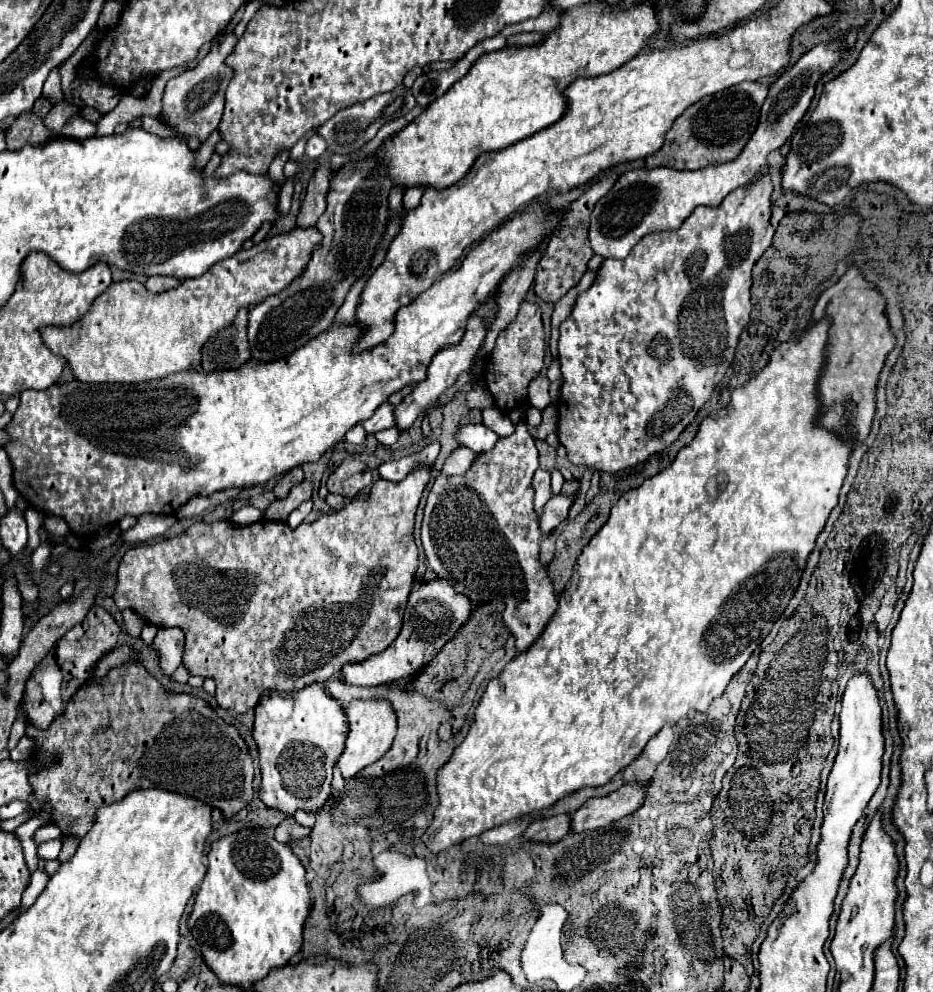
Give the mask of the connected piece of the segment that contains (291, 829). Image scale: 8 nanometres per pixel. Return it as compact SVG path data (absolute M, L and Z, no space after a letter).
M287 818L283 824L281 824L281 830L275 830L275 838L281 840L281 842L289 842L291 838L301 838L301 836L309 836L311 830L303 828L303 826L297 826L293 818Z

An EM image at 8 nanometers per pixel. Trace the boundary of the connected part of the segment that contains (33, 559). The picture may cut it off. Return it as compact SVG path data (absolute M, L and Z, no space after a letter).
M41 544L30 557L31 570L41 570L41 568L47 568L49 564L49 552L51 552L51 546L49 544Z

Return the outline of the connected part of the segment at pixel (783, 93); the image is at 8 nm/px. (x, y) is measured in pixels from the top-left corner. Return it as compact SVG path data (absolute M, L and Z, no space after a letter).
M841 32L827 42L821 42L819 46L805 52L793 66L789 66L777 82L771 84L769 96L761 108L761 118L755 134L743 148L737 160L707 166L701 170L673 170L673 168L653 168L653 170L631 170L625 172L619 182L611 188L607 196L603 196L593 214L591 214L591 228L589 228L589 240L595 254L603 258L625 258L633 246L647 234L659 232L659 230L677 230L685 218L697 208L697 206L719 206L723 198L733 192L739 186L745 186L753 182L753 178L763 170L767 164L769 152L781 148L785 140L793 134L797 122L805 116L813 96L815 86L821 80L821 76L829 74L839 62L843 62L849 54L849 46L843 46L839 50L831 50L831 44L845 42L845 34Z

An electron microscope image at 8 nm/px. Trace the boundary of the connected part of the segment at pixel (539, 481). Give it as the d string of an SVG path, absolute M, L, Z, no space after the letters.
M537 470L535 472L535 476L533 476L533 490L535 490L535 510L537 510L537 514L541 514L543 512L543 506L545 506L545 502L551 498L551 486L549 486L549 482L551 482L551 472L547 472L547 470Z

